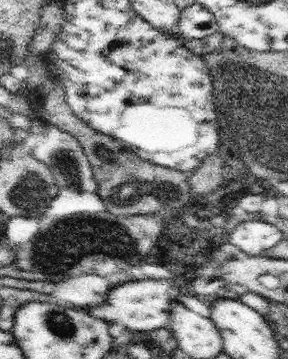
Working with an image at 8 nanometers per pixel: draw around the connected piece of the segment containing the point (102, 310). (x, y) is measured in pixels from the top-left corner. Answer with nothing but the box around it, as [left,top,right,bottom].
[85,279,180,333]

